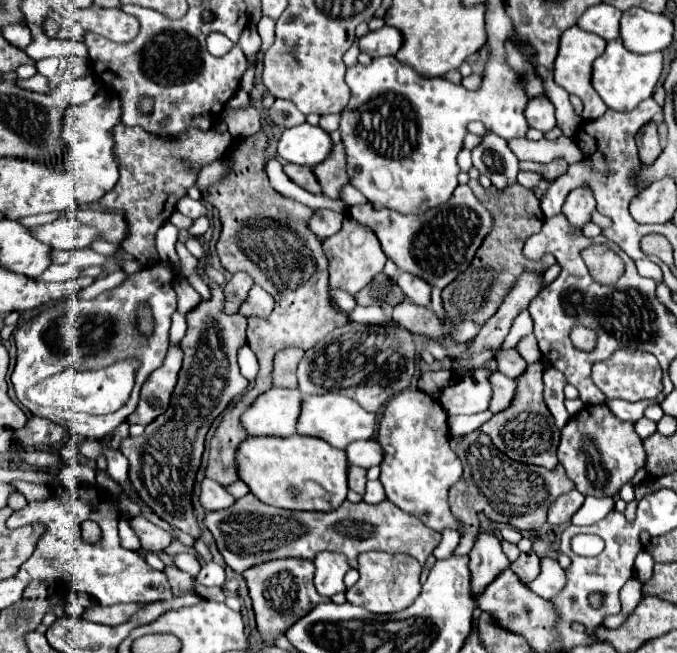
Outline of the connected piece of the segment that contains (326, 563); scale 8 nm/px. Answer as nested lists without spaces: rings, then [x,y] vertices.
[[[322,552],[316,556],[314,566],[316,566],[314,584],[322,596],[330,598],[338,592],[346,592],[344,574],[350,570],[350,566],[346,564],[346,558],[342,554]]]

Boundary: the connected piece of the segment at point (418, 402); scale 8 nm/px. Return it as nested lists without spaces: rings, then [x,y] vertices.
[[[404,390],[396,394],[384,408],[376,440],[384,448],[380,482],[386,490],[386,498],[404,512],[418,516],[436,532],[458,528],[448,506],[448,488],[462,476],[462,464],[450,448],[446,412],[442,406],[420,390]]]

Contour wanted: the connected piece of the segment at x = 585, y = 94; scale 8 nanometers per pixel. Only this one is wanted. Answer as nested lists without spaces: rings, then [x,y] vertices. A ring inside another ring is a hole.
[[[578,26],[568,28],[560,38],[560,52],[558,52],[558,58],[554,62],[554,82],[558,86],[562,86],[568,94],[576,94],[582,100],[582,104],[584,104],[582,118],[584,120],[596,120],[606,112],[606,104],[600,100],[600,96],[596,94],[596,90],[590,84],[592,62],[604,52],[604,48],[606,48],[604,38],[590,34],[590,32],[584,32]]]

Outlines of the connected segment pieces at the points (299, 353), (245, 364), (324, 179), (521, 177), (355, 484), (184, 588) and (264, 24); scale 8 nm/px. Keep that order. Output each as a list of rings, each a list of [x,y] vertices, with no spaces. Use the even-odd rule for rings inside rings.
[[[296,347],[279,351],[274,358],[272,384],[280,388],[296,388],[296,366],[302,356],[304,356],[304,350]]]
[[[248,344],[240,346],[238,350],[238,364],[240,364],[240,374],[248,380],[248,382],[254,382],[256,378],[256,372],[258,372],[258,360],[252,352],[252,348]]]
[[[338,142],[332,148],[332,154],[320,166],[314,166],[312,172],[316,172],[316,180],[320,182],[322,194],[328,198],[338,198],[338,192],[344,184],[348,184],[348,174],[346,174],[346,156],[344,156],[344,146]]]
[[[520,172],[520,174],[518,174],[518,184],[522,184],[524,188],[534,190],[540,182],[542,182],[542,176],[536,174],[536,172]]]
[[[350,466],[348,468],[348,488],[358,494],[364,494],[364,486],[366,486],[366,470],[358,466]]]
[[[164,568],[164,574],[168,576],[168,582],[171,585],[174,596],[180,596],[182,592],[192,592],[194,594],[194,588],[192,588],[192,576],[178,570],[178,568]]]
[[[264,16],[264,18],[258,22],[258,34],[260,34],[260,38],[262,38],[260,52],[266,52],[266,50],[272,46],[272,42],[274,42],[274,20],[270,20],[270,18]]]

